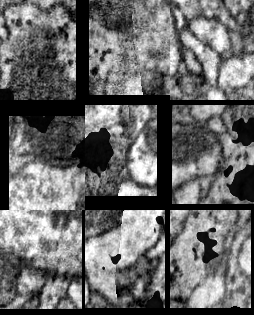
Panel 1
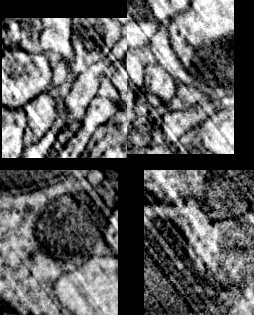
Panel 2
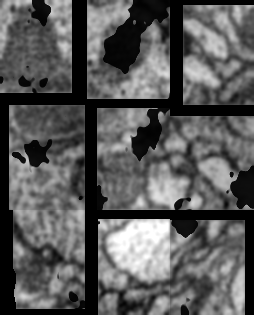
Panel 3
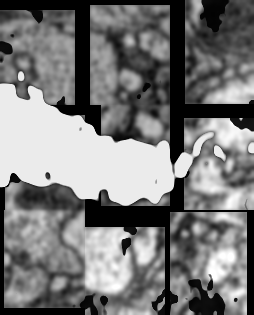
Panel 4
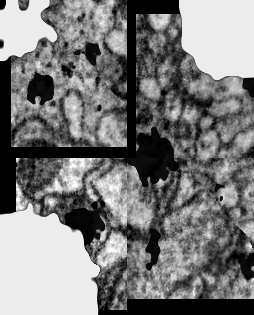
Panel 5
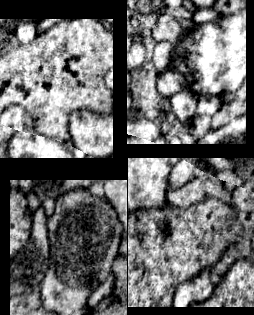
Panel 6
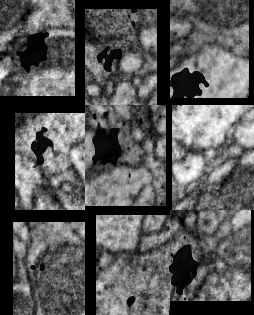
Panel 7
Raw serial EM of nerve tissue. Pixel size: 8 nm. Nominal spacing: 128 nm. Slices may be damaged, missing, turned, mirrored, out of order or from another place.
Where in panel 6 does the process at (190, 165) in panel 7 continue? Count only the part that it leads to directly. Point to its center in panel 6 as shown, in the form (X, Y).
(200, 125)

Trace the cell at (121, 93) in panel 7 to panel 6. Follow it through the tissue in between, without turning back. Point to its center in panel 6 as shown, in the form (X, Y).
(167, 28)

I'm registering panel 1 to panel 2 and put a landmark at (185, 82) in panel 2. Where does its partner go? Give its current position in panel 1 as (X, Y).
(232, 27)

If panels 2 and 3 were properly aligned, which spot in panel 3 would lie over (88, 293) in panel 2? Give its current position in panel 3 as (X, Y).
(135, 257)

